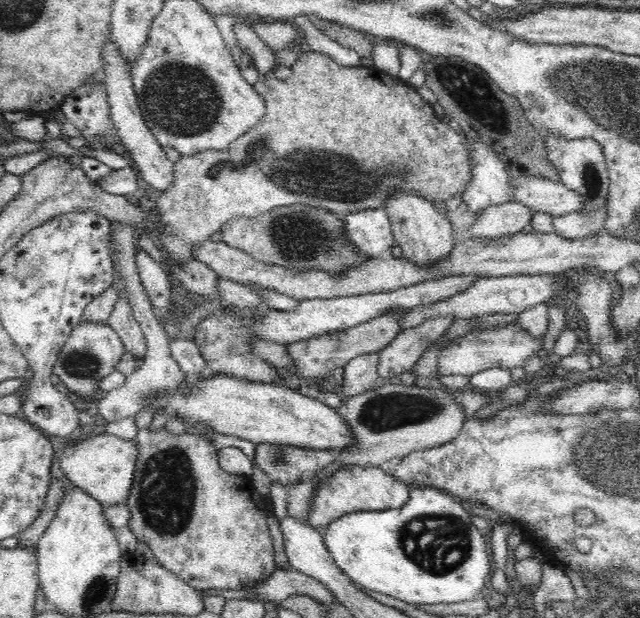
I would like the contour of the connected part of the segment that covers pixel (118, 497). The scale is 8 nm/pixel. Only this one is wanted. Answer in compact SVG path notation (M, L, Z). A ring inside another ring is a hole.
M104 432L93 437L84 437L82 441L64 448L59 457L59 465L62 473L73 486L81 488L102 506L107 507L124 503L128 498L134 480L138 453L134 440L118 438Z

